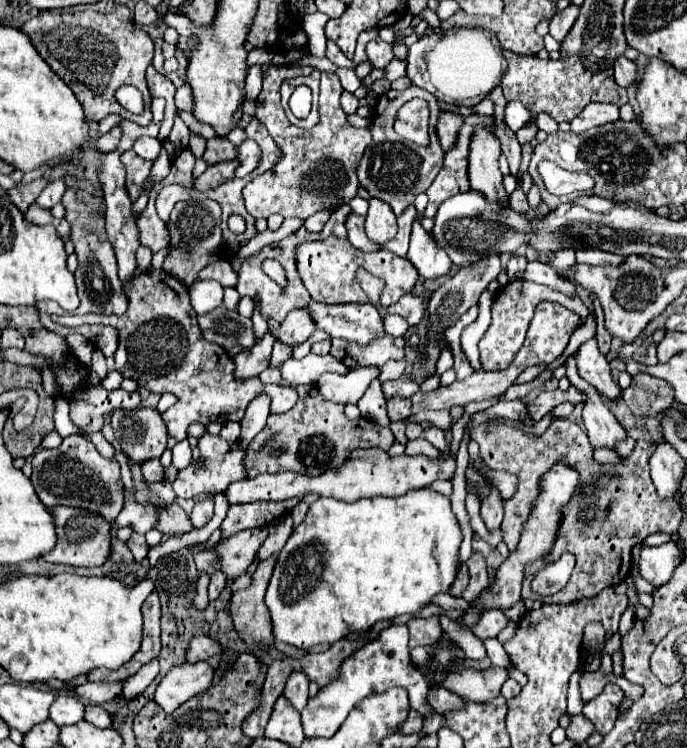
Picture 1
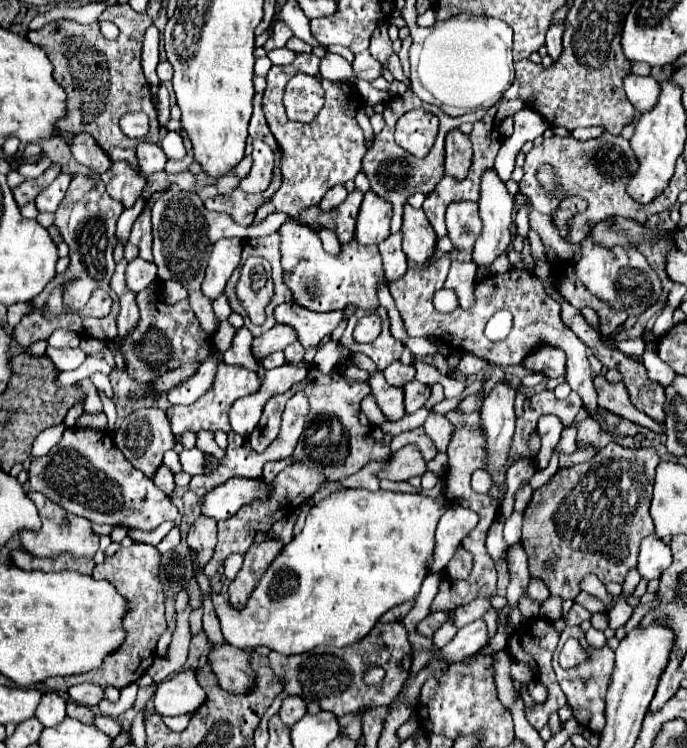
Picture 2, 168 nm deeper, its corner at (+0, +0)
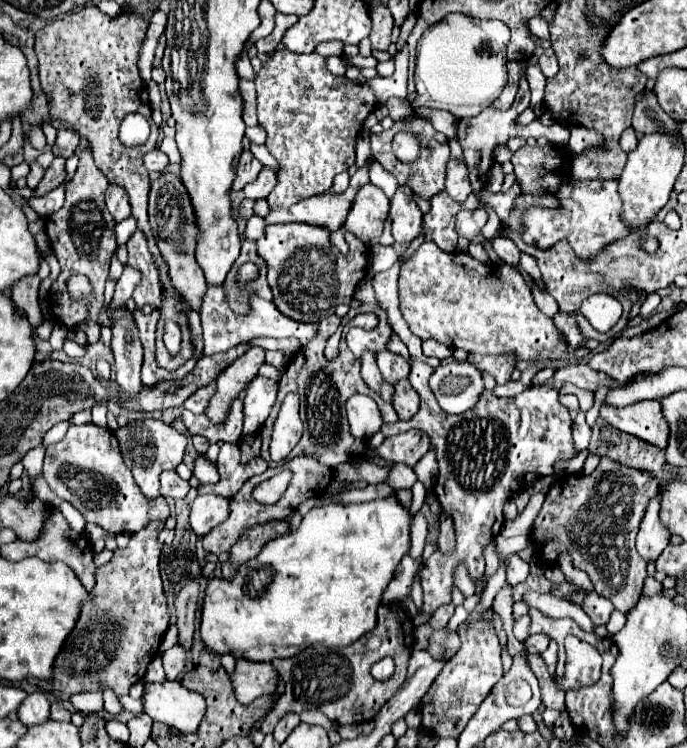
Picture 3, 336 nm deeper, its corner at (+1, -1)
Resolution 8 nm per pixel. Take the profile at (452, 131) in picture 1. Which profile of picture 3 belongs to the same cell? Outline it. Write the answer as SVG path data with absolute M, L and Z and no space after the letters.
M453 159L449 161L445 191L457 203L463 203L467 199L467 195L471 193L471 185L469 185L469 171L467 171L465 163L459 163L459 161L453 161Z

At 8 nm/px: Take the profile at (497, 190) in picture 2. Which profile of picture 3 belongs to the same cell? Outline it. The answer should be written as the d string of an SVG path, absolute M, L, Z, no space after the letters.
M495 237L495 239L491 241L491 245L493 245L495 253L499 255L499 259L501 259L503 263L507 263L507 265L511 265L511 267L515 267L515 269L519 267L521 251L515 247L515 243L513 243L513 241L503 239L503 237Z

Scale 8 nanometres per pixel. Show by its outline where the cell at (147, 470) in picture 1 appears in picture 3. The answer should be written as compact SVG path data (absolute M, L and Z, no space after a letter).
M165 471L161 475L161 495L171 499L183 499L189 493L191 485L183 481L175 471Z

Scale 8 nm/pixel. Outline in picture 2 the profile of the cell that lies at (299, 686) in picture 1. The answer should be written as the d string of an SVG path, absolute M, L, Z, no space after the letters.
M288 696L282 702L280 718L286 726L294 726L306 714L306 700L300 696Z

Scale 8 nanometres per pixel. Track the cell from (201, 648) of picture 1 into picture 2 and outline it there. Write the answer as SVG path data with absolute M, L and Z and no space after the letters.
M226 642L220 646L212 646L208 654L208 664L218 676L218 684L228 692L244 694L254 684L250 656L244 654L240 648L234 648Z

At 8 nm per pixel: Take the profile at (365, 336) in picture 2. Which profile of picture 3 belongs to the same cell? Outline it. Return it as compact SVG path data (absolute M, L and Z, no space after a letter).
M361 313L361 315L357 315L355 319L351 319L351 323L347 323L343 328L343 335L339 345L341 357L335 359L335 361L327 361L327 359L323 357L323 347L325 347L325 341L335 333L335 329L339 327L339 323L341 323L341 319L339 319L337 315L329 315L327 319L323 319L323 321L319 323L319 329L317 329L315 337L313 337L307 345L303 345L303 347L291 357L291 361L289 361L287 367L285 367L285 373L283 373L281 379L279 379L277 401L275 401L275 405L273 405L273 409L271 409L271 415L267 417L267 421L263 423L263 427L259 429L259 437L261 437L261 443L263 443L261 457L263 457L271 467L273 467L275 463L273 463L271 457L269 457L269 441L271 441L271 433L273 433L273 421L275 421L277 411L279 411L277 405L281 405L283 397L285 397L287 393L291 393L291 391L299 393L299 397L301 397L301 403L303 403L303 407L301 407L301 411L303 411L303 423L305 423L307 429L309 429L309 421L307 421L307 417L305 417L305 407L307 407L307 397L309 397L309 393L311 393L311 435L309 435L309 431L305 431L305 437L303 437L301 443L299 443L299 445L301 445L301 447L299 447L299 455L303 455L303 453L305 453L305 455L315 455L315 459L319 459L321 463L327 463L327 467L331 467L331 469L335 469L339 463L351 461L351 459L355 459L355 457L363 457L363 455L367 453L367 449L369 449L365 441L353 439L351 433L349 433L347 415L345 415L345 411L343 411L347 397L351 397L353 393L365 393L365 395L369 395L377 403L384 423L394 423L399 420L392 404L385 402L375 391L371 391L371 389L367 387L367 383L361 379L361 375L359 375L359 359L353 357L353 353L349 351L349 347L347 347L347 343L345 343L345 335L350 329L362 327L363 329L371 330L377 325L377 317L375 317L373 313Z

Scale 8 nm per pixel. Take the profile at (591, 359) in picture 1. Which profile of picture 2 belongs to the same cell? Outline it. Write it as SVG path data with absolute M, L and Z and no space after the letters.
M602 374L594 378L594 386L596 386L596 392L598 392L598 406L600 408L606 408L630 422L636 422L640 426L646 426L646 428L652 428L654 432L664 432L662 424L658 422L652 422L652 418L644 416L640 410L636 410L636 406L632 406L630 398L628 398L628 390L622 382L608 382Z

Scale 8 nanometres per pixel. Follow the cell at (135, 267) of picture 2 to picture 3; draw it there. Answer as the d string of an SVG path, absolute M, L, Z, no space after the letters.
M125 267L121 279L117 281L117 287L115 287L115 295L113 295L113 301L111 301L111 309L125 309L133 291L135 291L135 283L139 283L139 273L137 271L131 271L129 267Z

